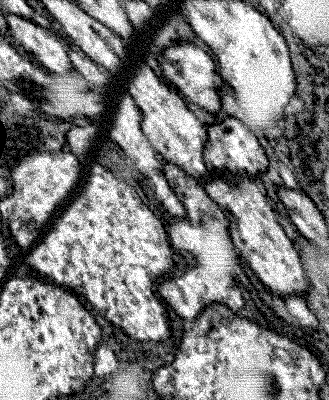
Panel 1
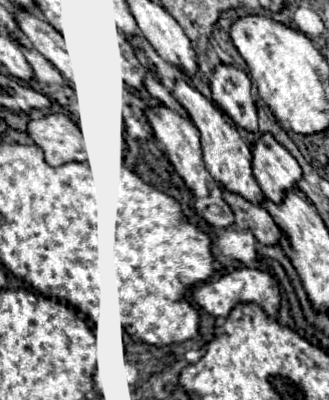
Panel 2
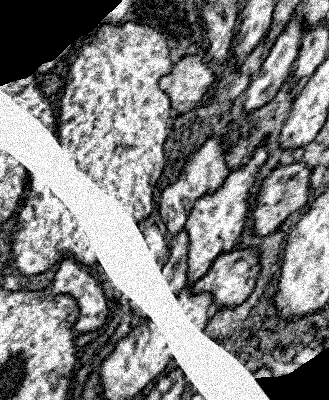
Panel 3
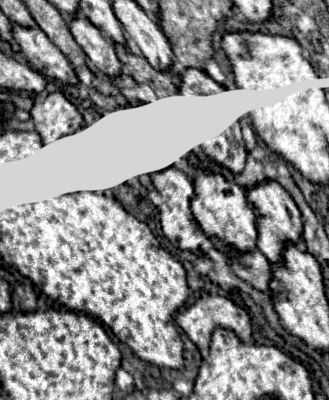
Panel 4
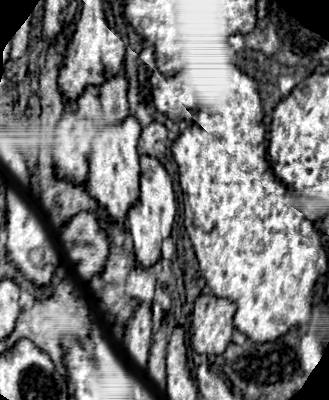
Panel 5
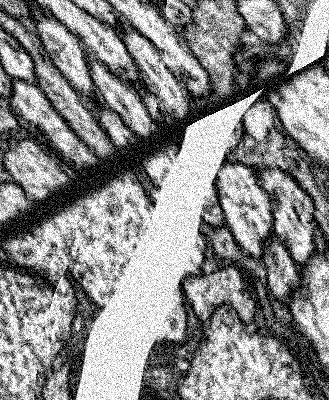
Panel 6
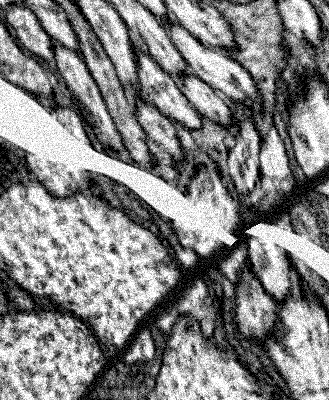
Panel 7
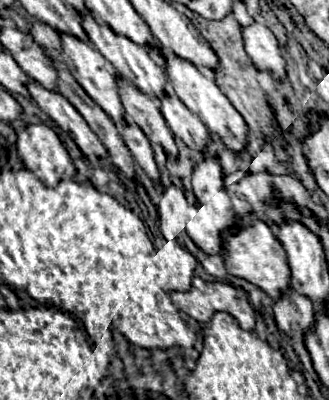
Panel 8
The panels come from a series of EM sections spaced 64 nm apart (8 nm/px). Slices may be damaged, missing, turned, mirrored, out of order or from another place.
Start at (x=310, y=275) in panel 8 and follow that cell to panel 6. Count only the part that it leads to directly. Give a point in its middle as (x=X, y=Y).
(x=294, y=216)

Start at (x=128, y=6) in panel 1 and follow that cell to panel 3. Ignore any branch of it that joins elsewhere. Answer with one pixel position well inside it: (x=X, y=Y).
(x=308, y=113)

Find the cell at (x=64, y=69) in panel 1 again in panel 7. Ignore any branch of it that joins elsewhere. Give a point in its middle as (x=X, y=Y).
(x=72, y=70)

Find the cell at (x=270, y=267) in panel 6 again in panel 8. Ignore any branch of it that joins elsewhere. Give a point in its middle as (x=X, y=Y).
(x=295, y=314)

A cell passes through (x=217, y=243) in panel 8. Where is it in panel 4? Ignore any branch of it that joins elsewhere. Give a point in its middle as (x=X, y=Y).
(x=176, y=216)

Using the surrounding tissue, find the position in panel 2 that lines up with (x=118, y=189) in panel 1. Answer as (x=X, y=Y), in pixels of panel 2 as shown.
(x=159, y=202)

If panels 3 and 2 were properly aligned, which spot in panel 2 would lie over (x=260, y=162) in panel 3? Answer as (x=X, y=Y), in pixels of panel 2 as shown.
(x=203, y=108)

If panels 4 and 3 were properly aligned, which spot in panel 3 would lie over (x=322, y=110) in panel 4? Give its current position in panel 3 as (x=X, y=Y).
(x=327, y=292)

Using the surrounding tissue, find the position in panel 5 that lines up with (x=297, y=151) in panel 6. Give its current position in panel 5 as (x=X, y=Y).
(x=41, y=169)

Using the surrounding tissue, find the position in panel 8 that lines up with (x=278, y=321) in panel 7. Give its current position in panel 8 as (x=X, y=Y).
(x=310, y=305)

